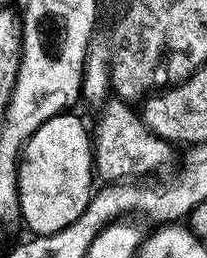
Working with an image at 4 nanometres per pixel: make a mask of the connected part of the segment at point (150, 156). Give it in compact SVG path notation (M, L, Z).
M123 100L110 101L104 109L99 128L93 132L93 168L107 184L119 184L124 180L143 180L146 174L155 174L171 162L172 143L156 137L144 125L140 115L130 110Z

